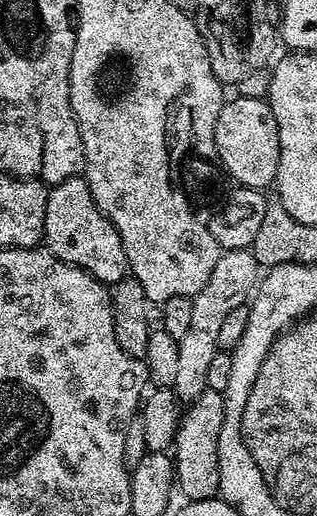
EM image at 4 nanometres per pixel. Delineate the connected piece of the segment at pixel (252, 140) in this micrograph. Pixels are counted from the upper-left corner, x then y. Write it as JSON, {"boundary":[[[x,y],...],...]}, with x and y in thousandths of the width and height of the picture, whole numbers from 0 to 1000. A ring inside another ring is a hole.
{"boundary":[[[735,188],[735,194],[700,198],[697,217],[691,219],[691,234],[678,234],[678,281],[685,283],[685,304],[694,316],[694,322],[710,322],[710,331],[726,339],[738,349],[738,357],[767,360],[767,362],[808,362],[814,366],[836,366],[871,349],[874,329],[880,328],[880,242],[868,242],[868,219],[855,219],[845,198],[836,192],[767,192],[757,188]]]}

